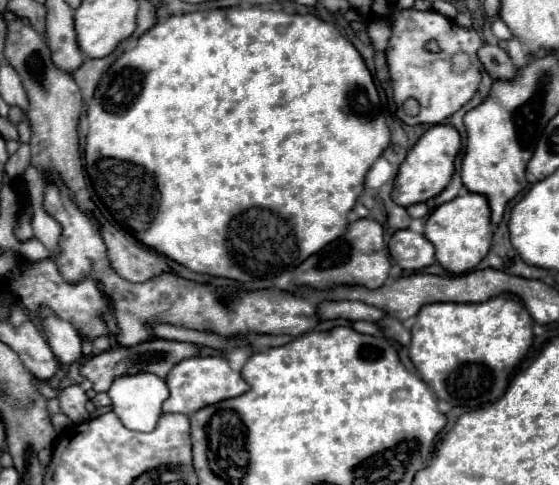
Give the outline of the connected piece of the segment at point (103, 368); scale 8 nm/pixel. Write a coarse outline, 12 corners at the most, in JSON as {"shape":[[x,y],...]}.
{"shape":[[151,339],[101,351],[81,365],[93,389],[109,391],[123,375],[161,379],[195,343]]}

